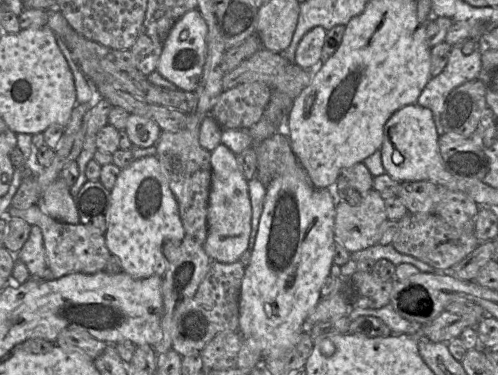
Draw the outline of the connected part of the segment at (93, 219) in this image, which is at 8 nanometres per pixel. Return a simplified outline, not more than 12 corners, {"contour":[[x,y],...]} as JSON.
{"contour":[[86,181],[75,197],[79,223],[105,234],[110,191]]}

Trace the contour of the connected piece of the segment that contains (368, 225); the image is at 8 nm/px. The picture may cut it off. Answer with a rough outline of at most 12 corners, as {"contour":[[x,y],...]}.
{"contour":[[374,189],[337,201],[335,238],[350,253],[378,243],[386,219]]}

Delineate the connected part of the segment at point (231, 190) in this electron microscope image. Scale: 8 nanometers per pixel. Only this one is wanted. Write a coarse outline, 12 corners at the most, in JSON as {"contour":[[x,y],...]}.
{"contour":[[224,144],[212,152],[207,237],[211,261],[247,250],[248,181]]}

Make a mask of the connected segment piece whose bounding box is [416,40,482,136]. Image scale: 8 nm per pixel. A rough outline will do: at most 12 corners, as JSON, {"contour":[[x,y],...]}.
{"contour":[[452,46],[445,68],[430,79],[416,102],[432,111],[439,136],[448,95],[478,79],[481,54]]}

